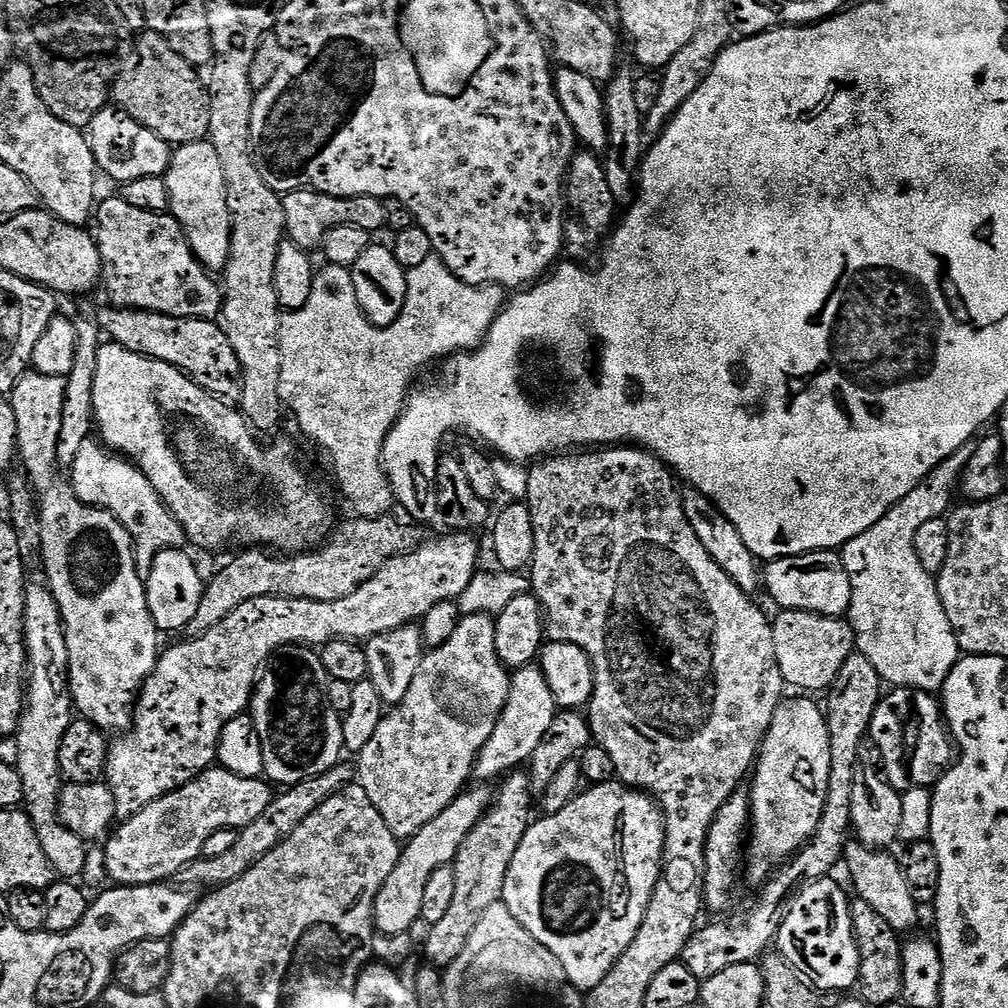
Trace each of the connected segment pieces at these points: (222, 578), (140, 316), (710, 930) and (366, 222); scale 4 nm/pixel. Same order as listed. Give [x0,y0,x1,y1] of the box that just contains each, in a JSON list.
[[196,514,430,620],[94,306,240,398],[686,654,882,982],[280,190,385,250]]

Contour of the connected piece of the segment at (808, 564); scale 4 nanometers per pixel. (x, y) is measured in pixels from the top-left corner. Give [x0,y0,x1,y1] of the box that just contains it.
[762,550,850,617]

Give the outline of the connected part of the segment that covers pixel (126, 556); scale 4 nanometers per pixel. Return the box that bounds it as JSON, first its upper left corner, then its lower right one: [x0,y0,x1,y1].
[10,370,158,729]

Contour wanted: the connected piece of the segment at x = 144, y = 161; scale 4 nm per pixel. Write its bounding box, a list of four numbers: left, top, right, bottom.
[86,106,173,185]

